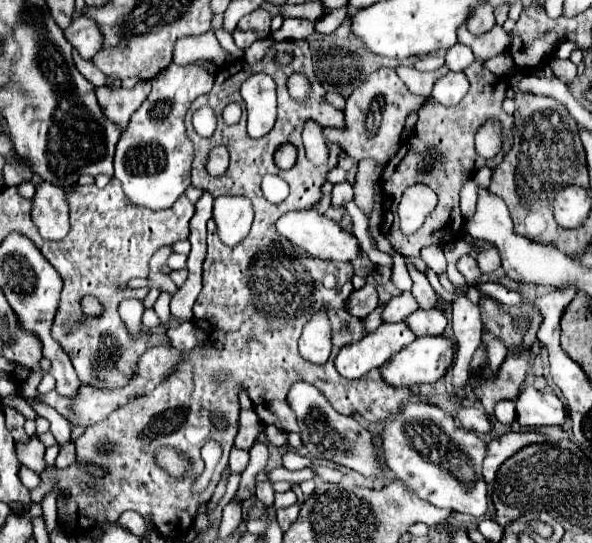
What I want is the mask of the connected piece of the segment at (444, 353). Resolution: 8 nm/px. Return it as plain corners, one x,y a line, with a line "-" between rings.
422,336
416,338
414,342
410,342
410,346
402,348
398,354
394,354
394,358
390,358
390,362
386,362
386,366
380,366
380,374
386,380
386,384
394,386
394,388
412,388
414,384
432,384
436,380
440,380
454,356
454,346
450,342
450,338
444,336

